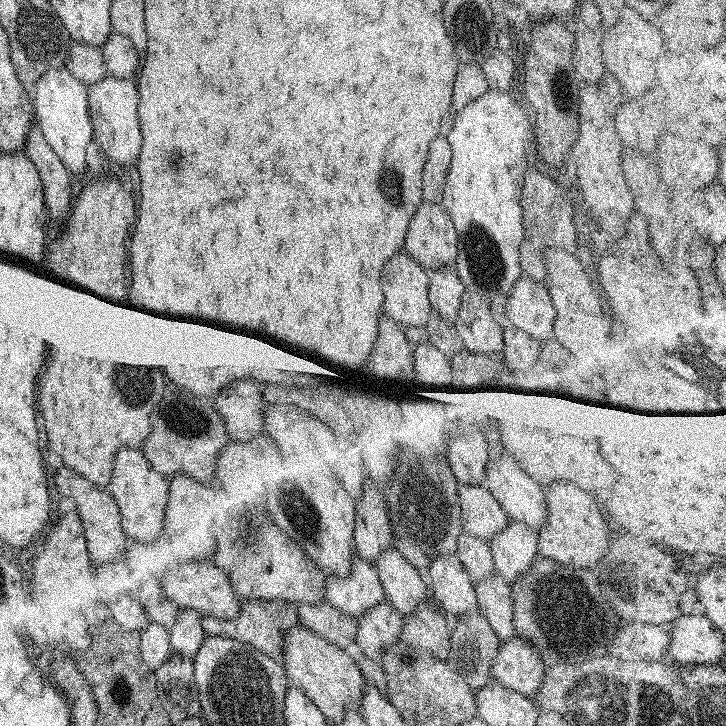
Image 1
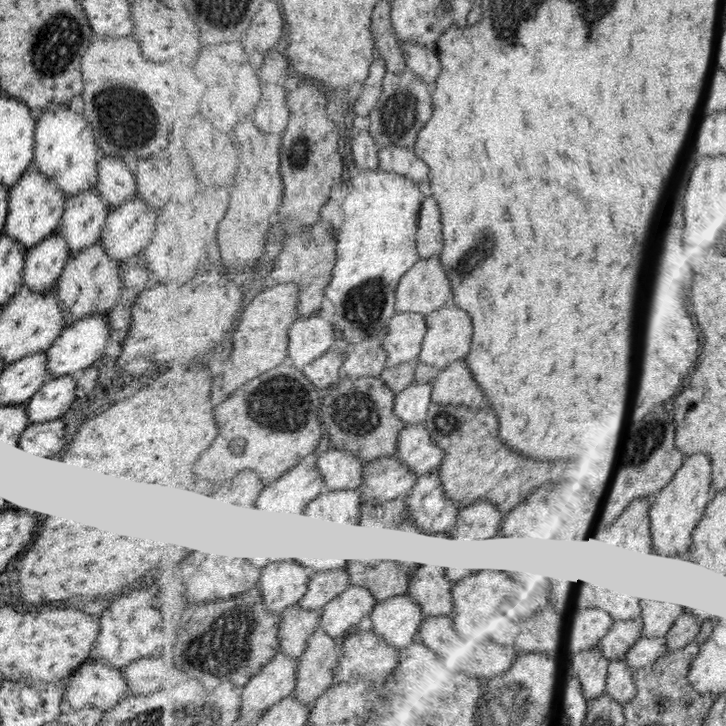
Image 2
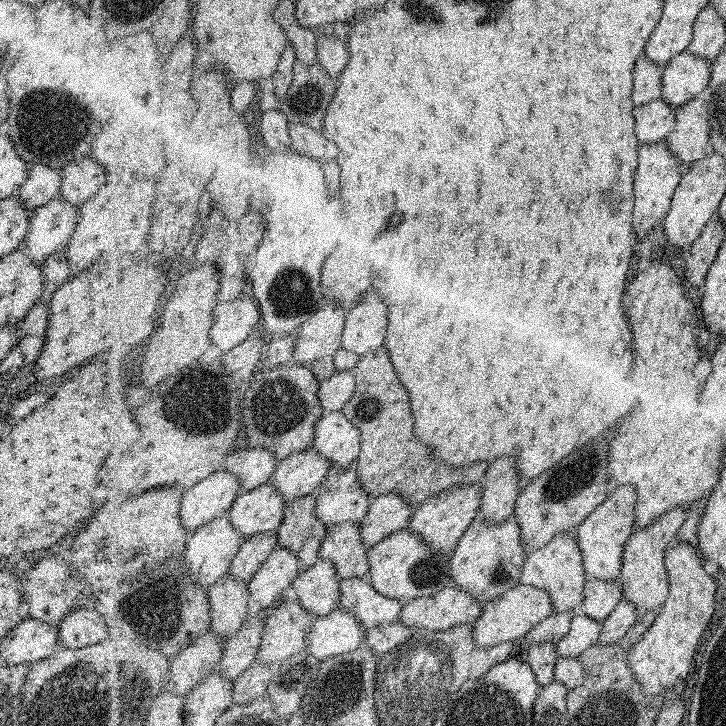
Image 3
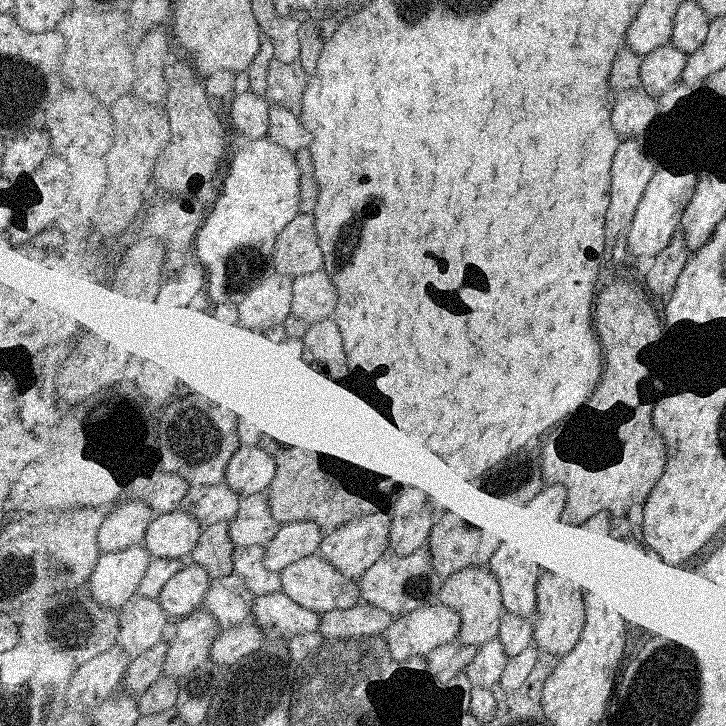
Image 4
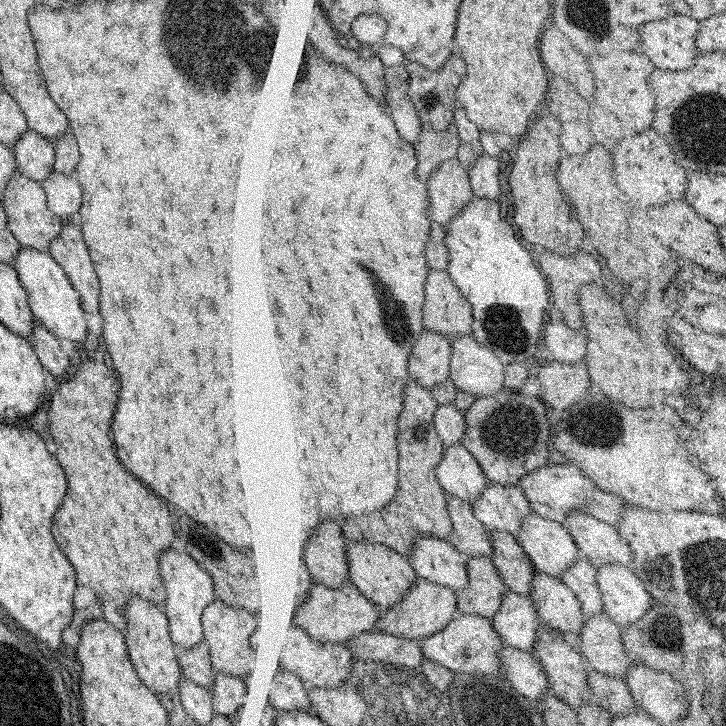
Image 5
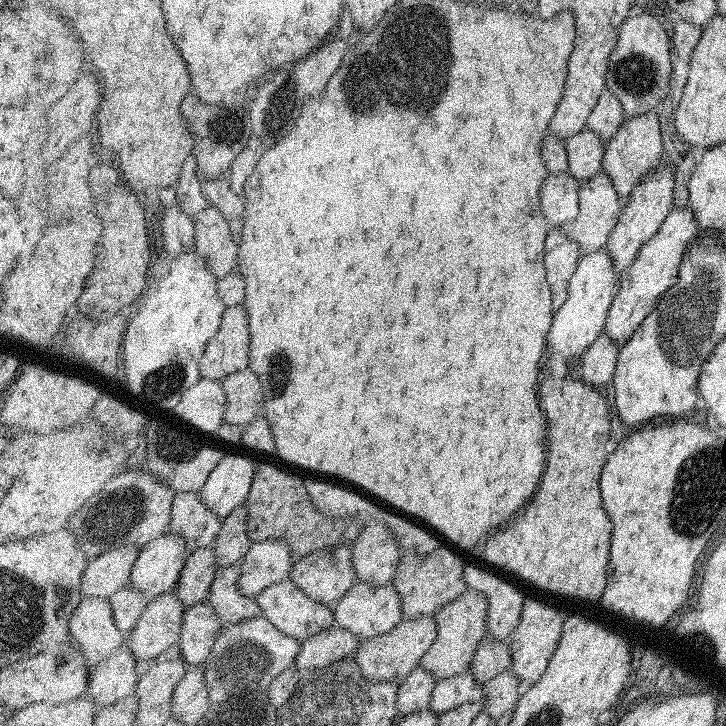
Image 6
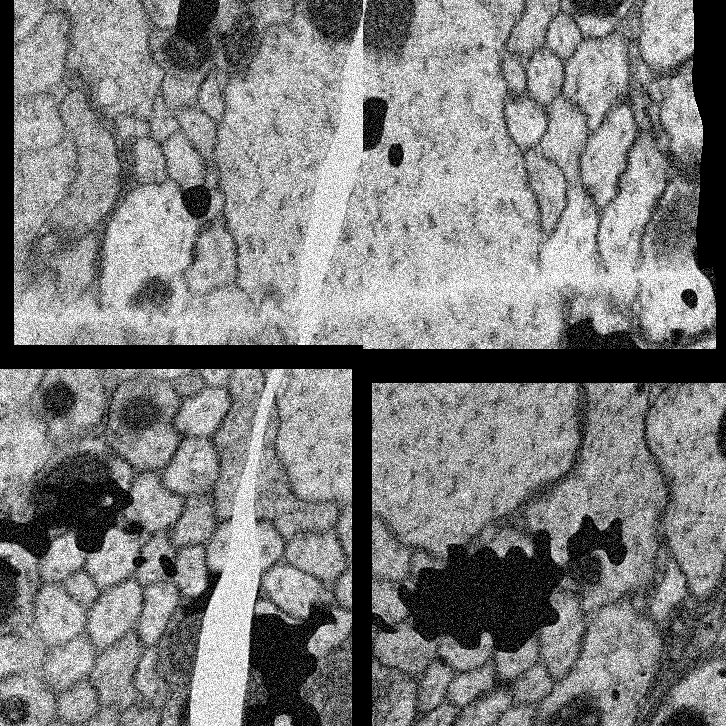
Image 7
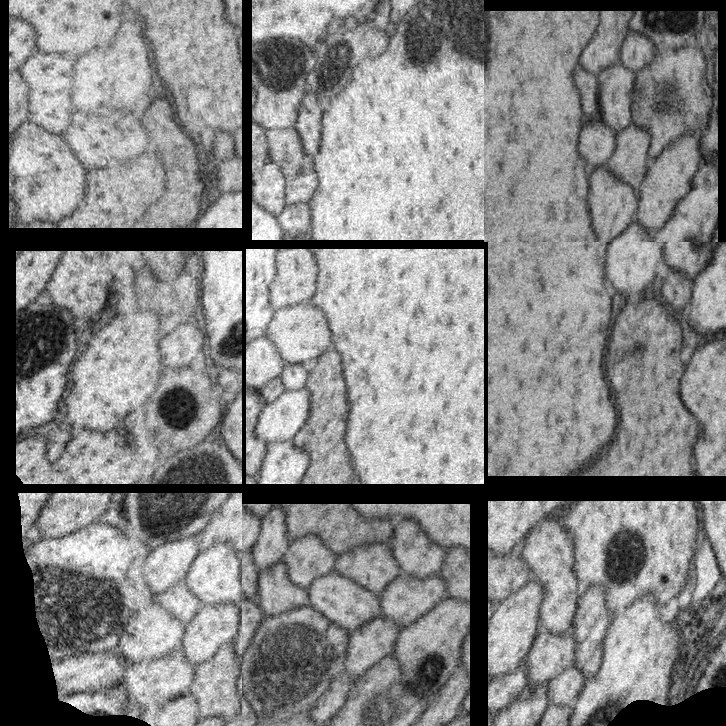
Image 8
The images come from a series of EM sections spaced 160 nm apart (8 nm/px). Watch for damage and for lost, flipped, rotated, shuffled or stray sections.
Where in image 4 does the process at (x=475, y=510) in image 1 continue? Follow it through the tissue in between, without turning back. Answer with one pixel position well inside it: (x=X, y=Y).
(x=173, y=535)

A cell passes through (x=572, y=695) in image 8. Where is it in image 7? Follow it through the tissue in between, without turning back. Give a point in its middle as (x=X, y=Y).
(x=533, y=687)

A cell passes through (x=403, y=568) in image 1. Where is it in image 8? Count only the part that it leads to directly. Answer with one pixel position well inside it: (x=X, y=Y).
(x=246, y=617)

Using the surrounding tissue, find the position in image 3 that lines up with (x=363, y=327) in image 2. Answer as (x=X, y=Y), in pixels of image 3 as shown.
(x=297, y=303)

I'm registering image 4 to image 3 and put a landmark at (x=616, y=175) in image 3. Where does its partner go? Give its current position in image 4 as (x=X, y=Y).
(x=601, y=156)

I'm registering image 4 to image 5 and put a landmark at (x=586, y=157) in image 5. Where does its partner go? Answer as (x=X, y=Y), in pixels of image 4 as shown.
(x=126, y=121)

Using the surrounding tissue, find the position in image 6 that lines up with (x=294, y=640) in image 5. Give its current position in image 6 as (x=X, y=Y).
(x=427, y=620)

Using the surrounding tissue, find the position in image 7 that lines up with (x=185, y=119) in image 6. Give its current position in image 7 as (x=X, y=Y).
(x=159, y=35)

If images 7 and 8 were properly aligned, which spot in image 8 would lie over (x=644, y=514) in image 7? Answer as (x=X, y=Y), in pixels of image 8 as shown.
(x=685, y=459)

